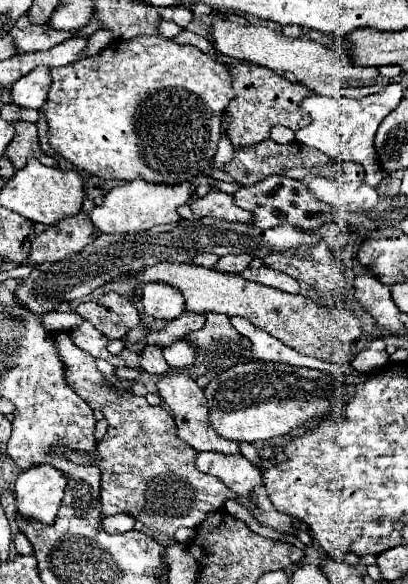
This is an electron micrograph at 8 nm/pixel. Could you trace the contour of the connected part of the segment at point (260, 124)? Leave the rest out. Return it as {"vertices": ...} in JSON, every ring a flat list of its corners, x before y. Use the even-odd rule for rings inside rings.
{"vertices":[[244,62,244,64,232,64,230,70,234,82,234,100,230,102,230,106,226,108,226,112,232,116,232,122,228,126,228,138,232,140,234,148,240,146,250,146,250,144,258,144,262,140,270,138,270,130,274,126,286,126,290,130,300,130,304,126,308,126,312,120,308,116,308,112,304,112,300,108,302,100,306,96,310,96,312,92,298,82,288,82,286,78,278,76,274,70]]}

